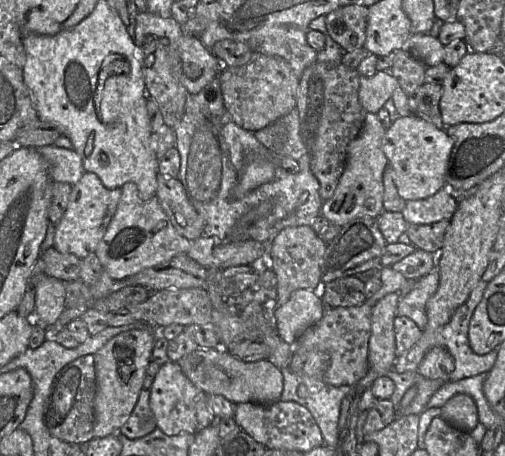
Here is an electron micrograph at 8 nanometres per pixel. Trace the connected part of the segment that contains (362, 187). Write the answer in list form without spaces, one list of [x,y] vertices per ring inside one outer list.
[[[367,113],[360,134],[347,148],[347,163],[333,196],[323,202],[320,215],[330,224],[342,227],[351,220],[363,216],[378,218],[383,209],[383,173],[388,160],[383,151],[386,129],[377,114]]]

